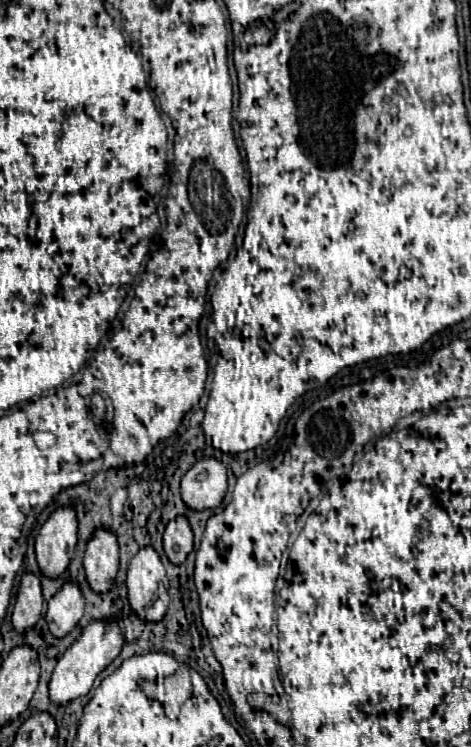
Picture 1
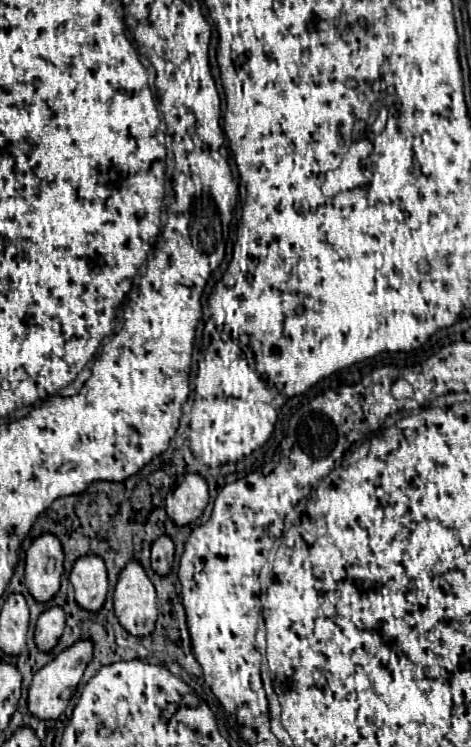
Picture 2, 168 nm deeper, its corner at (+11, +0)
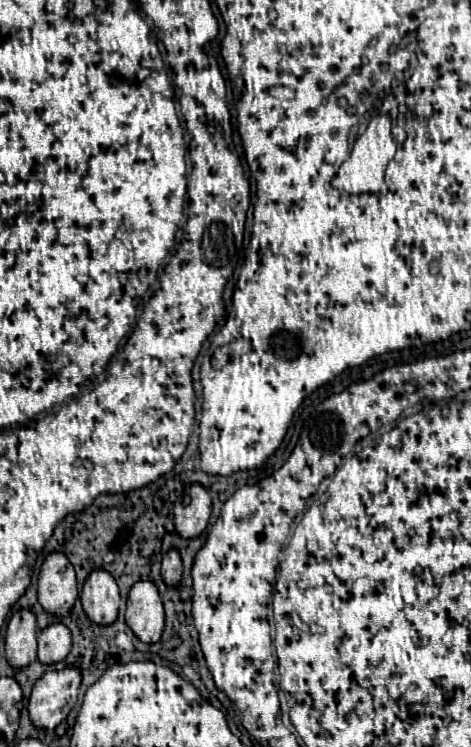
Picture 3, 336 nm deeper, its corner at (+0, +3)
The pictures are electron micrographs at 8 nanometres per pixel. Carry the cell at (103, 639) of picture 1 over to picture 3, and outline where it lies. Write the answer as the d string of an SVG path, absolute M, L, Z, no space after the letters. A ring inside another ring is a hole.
M63 667L47 671L29 697L29 717L35 727L55 729L73 709L81 687L81 669Z

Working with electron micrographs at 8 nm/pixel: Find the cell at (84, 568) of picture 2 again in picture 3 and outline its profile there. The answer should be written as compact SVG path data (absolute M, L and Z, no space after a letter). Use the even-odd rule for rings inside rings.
M93 569L81 589L81 603L93 623L109 625L119 613L119 587L105 569Z

